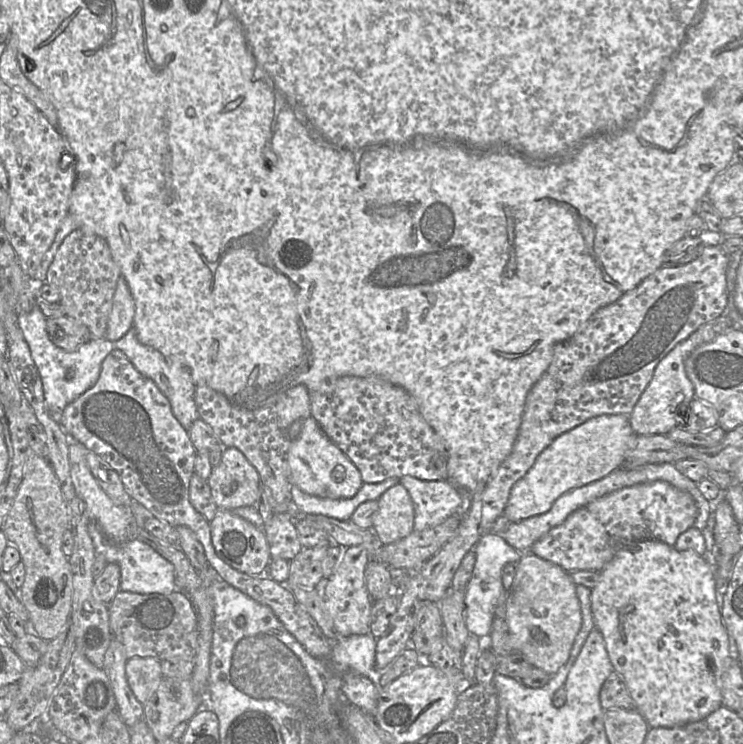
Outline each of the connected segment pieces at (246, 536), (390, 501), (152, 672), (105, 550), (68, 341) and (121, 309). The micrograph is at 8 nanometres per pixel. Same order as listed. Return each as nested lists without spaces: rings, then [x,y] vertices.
[[[219,509],[209,524],[212,543],[221,560],[232,568],[251,576],[260,576],[267,572],[272,556],[264,530],[256,528],[231,511]]]
[[[402,484],[387,489],[377,501],[372,530],[382,546],[403,539],[413,532],[414,505]]]
[[[151,657],[129,659],[125,671],[128,684],[137,698],[144,704],[160,681],[161,661]]]
[[[91,521],[88,533],[93,541],[97,555],[105,557],[108,564],[116,563],[120,567],[120,590],[136,594],[170,594],[177,590],[174,566],[155,551],[151,546],[139,539],[129,539],[118,544],[108,540],[97,524]]]
[[[67,316],[49,317],[46,324],[50,340],[66,351],[74,351],[92,340],[87,326],[76,319]]]
[[[121,277],[114,293],[105,339],[116,341],[126,335],[133,328],[134,314],[133,296],[127,282]]]

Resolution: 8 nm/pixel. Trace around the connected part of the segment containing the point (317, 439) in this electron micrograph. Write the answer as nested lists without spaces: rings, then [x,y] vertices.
[[[312,416],[304,420],[299,437],[290,441],[288,465],[289,482],[310,495],[348,499],[354,497],[364,483],[358,468]]]

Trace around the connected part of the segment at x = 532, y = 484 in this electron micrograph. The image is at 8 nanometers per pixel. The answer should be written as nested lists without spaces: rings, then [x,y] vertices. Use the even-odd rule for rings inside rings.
[[[624,414],[596,416],[559,435],[538,455],[528,472],[513,485],[503,515],[511,522],[519,522],[543,514],[564,493],[600,480],[621,468],[625,464],[626,450],[635,435],[629,416]]]

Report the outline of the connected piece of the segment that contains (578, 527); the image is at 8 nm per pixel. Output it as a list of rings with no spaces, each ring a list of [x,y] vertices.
[[[664,481],[644,482],[616,490],[574,511],[562,524],[551,529],[534,543],[531,552],[536,556],[560,566],[567,572],[590,570],[600,572],[622,548],[644,541],[660,541],[675,546],[678,537],[695,527],[698,509],[687,491],[678,489]]]

